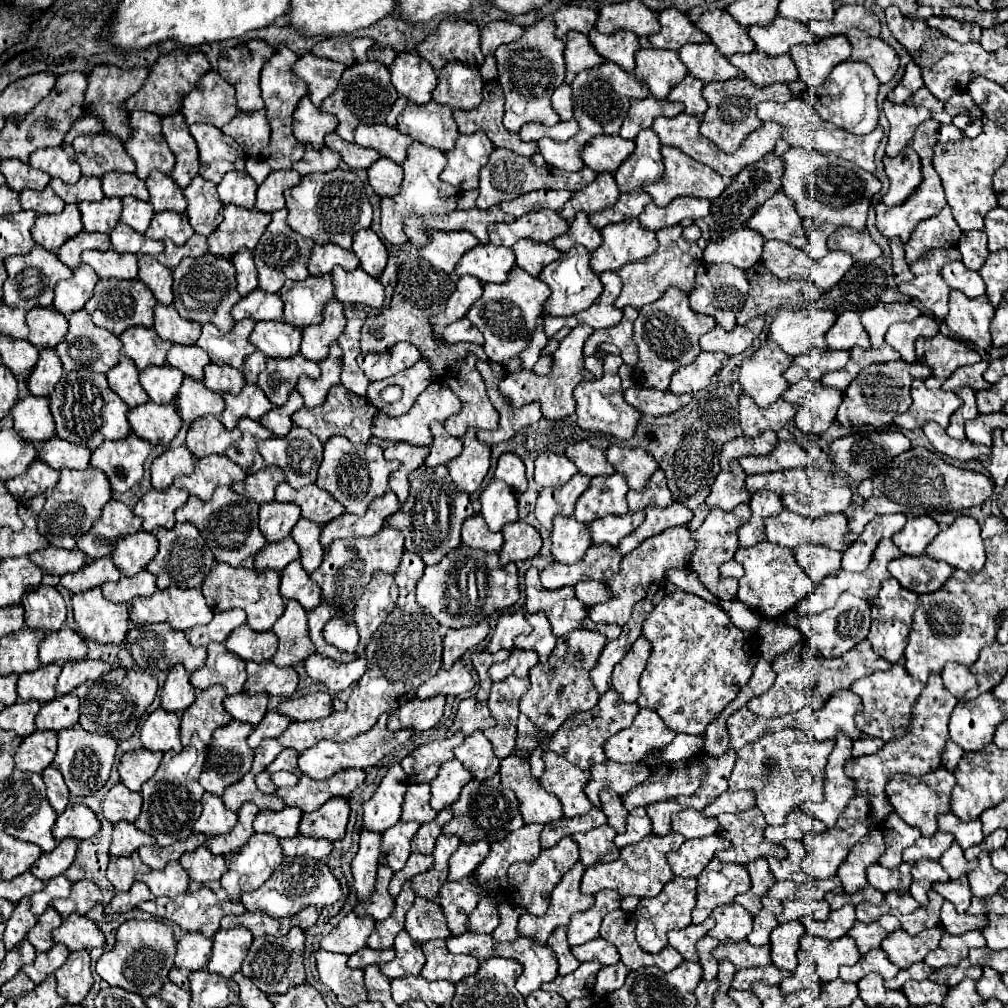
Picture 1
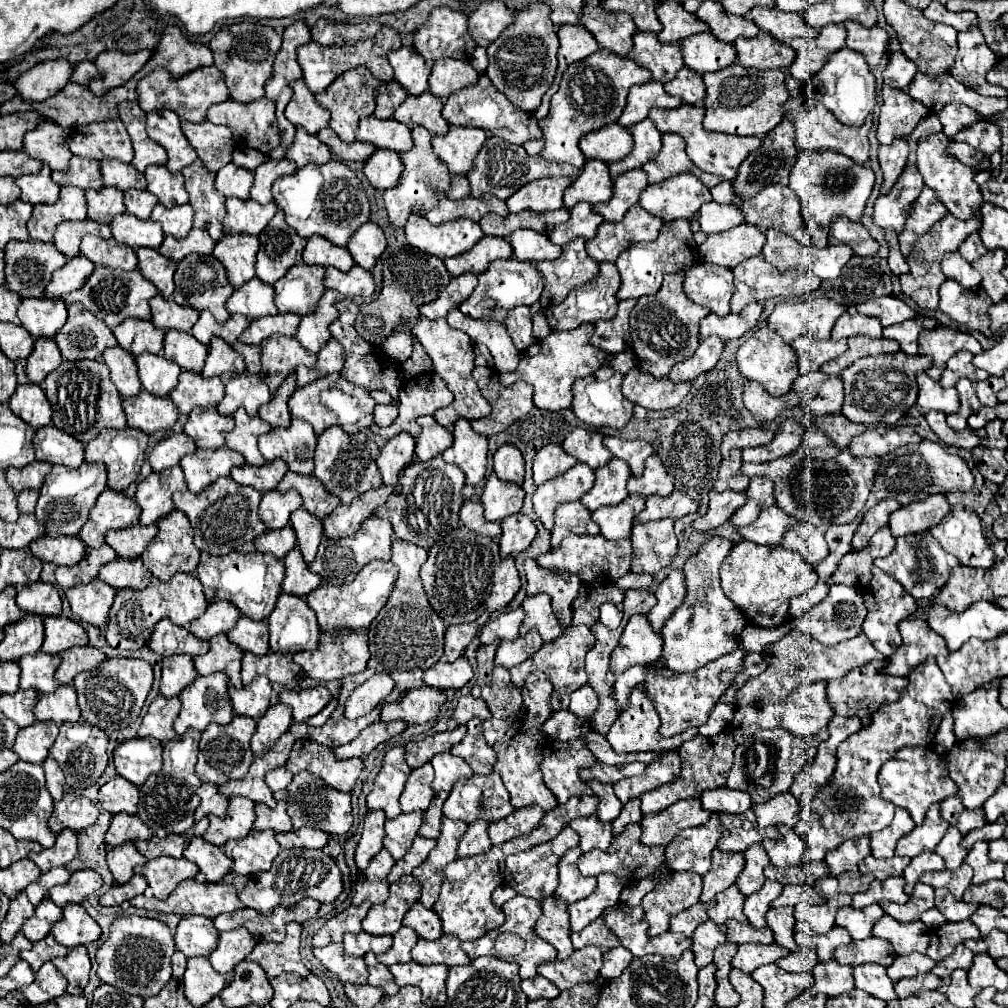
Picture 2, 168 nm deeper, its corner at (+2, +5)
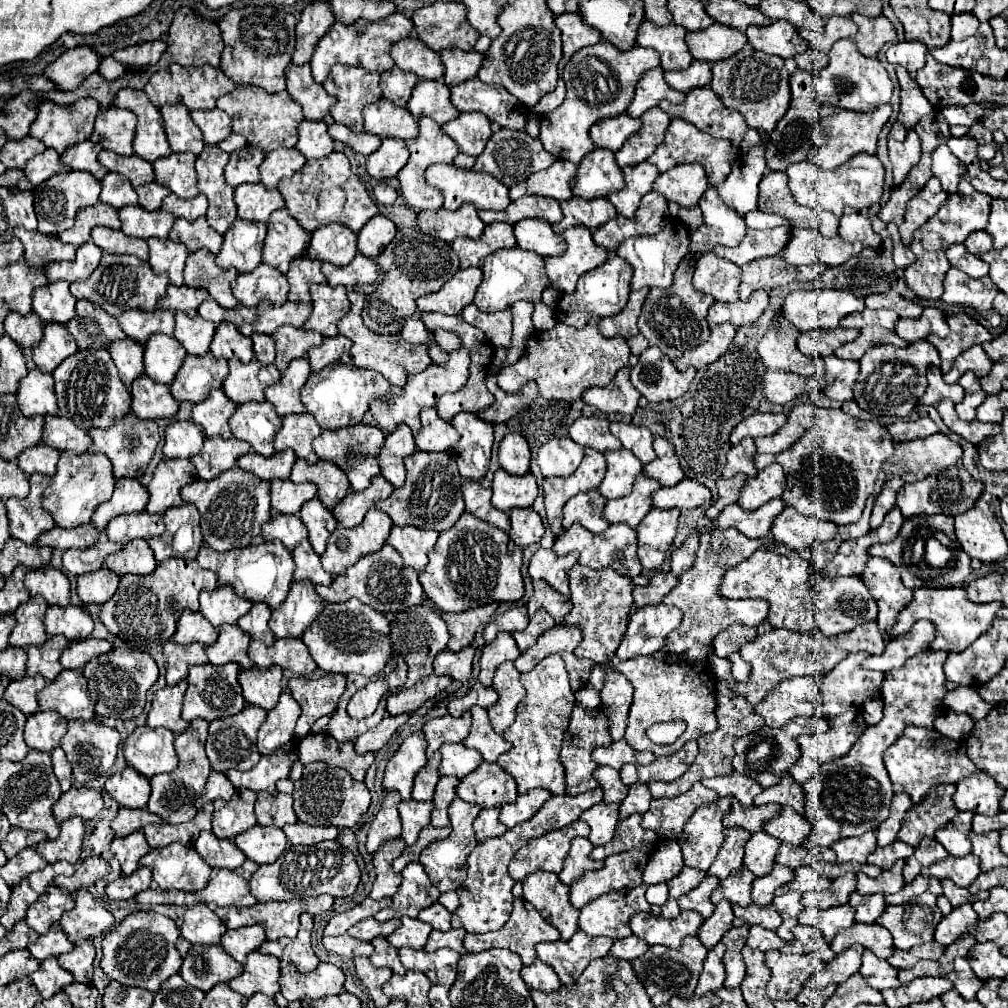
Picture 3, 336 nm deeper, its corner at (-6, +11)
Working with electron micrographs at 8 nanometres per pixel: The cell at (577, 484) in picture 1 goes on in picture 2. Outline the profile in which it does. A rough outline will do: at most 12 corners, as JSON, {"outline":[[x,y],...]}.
{"outline":[[577,462],[537,486],[533,510],[547,530],[559,504],[591,490],[595,472]]}

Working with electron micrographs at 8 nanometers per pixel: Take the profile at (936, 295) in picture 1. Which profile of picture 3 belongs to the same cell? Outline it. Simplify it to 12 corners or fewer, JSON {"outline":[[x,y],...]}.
{"outline":[[968,177],[913,234],[905,284],[943,294],[949,244],[985,230],[992,198]]}

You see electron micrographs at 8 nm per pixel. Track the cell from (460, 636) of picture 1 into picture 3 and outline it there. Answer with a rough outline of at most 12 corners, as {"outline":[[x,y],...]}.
{"outline":[[497,604],[461,614],[441,612],[449,628],[447,648],[469,646],[479,626],[493,620]]}

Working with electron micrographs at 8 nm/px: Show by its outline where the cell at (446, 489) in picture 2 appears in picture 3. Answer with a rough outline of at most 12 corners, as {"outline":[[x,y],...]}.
{"outline":[[445,452],[405,458],[407,480],[375,508],[443,532],[465,510]]}

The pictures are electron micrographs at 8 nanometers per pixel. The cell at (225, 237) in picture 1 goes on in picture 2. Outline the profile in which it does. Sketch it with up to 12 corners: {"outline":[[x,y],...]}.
{"outline":[[227,198],[225,234],[257,236],[275,202]]}

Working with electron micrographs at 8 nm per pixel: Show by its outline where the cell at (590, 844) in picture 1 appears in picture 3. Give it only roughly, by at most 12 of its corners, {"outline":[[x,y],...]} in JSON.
{"outline":[[597,804],[579,820],[591,828],[593,846],[607,844],[617,826],[619,804]]}

